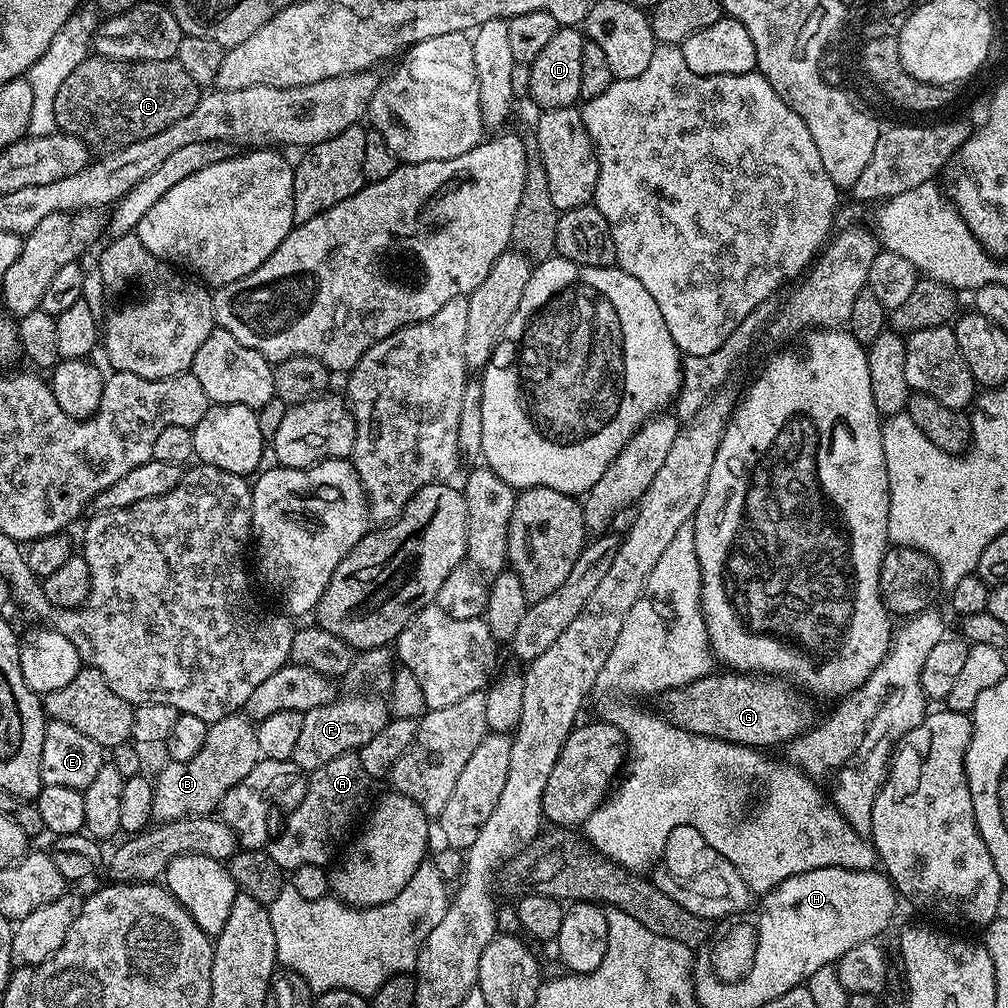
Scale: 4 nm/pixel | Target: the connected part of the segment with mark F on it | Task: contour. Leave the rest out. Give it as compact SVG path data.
M387 647L369 648L353 659L339 681L338 695L304 713L302 731L291 758L301 772L311 774L334 758L355 753L388 724L393 677L394 656Z

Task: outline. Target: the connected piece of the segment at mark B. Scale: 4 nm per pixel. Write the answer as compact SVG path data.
M233 714L208 725L206 742L190 762L168 760L165 768L154 776L154 810L157 821L184 820L188 816L215 813L223 798L262 759L258 750L256 724L247 715Z

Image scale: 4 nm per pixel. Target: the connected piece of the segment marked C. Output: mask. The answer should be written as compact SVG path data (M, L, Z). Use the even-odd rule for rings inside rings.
M89 55L74 70L70 70L70 74L66 77L66 82L62 82L58 94L54 94L54 118L59 131L76 136L80 140L85 140L89 146L96 144L112 144L108 146L123 146L125 144L133 144L142 138L150 138L154 134L158 134L162 130L166 130L166 126L174 126L174 122L178 122L178 118L186 118L186 114L190 114L190 110L194 110L194 106L198 106L202 95L201 85L194 82L194 78L190 78L190 74L186 74L186 70L182 70L180 61L173 58L171 60L155 60L154 62L142 62L141 60L111 60L105 56Z

